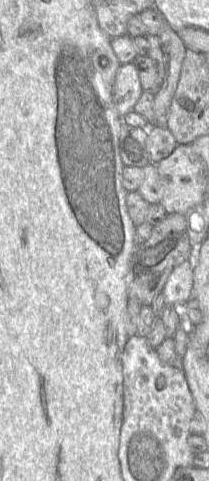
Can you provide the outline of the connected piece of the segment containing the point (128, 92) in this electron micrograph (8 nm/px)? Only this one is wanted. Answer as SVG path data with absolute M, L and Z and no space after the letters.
M133 62L121 65L117 70L112 89L112 100L117 113L123 118L133 110L143 89L138 70Z

